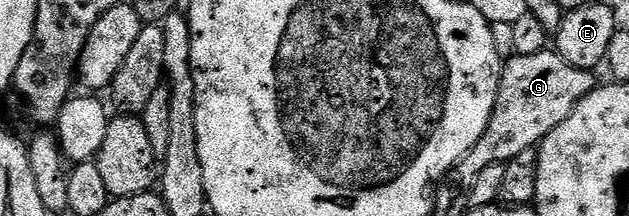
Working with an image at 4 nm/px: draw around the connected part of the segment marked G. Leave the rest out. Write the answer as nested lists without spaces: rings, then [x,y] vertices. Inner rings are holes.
[[[546,49],[542,53],[533,55],[513,54],[511,58],[509,63],[507,60],[503,64],[500,73],[500,88],[494,105],[494,113],[490,117],[490,125],[486,129],[486,133],[482,133],[482,137],[474,145],[474,149],[470,149],[470,153],[466,156],[469,172],[481,171],[495,163],[509,163],[514,157],[518,157],[518,153],[533,150],[551,131],[558,129],[558,125],[562,125],[562,121],[566,121],[566,117],[570,117],[570,113],[578,105],[578,101],[582,101],[582,97],[589,95],[594,86],[592,71],[583,71],[570,65],[555,50]]]

